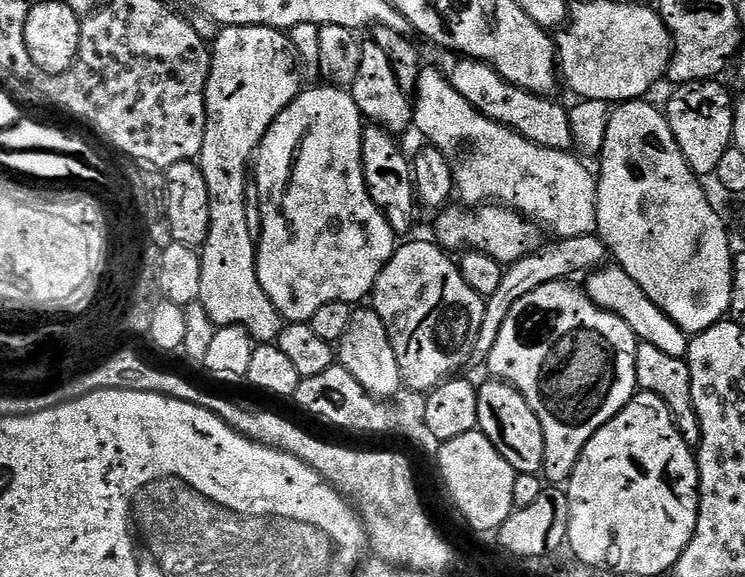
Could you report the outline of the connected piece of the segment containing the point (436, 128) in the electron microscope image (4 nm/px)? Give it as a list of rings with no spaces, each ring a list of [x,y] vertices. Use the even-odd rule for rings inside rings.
[[[421,67],[414,107],[412,122],[415,131],[420,131],[425,136],[427,143],[434,148],[440,148],[446,154],[453,154],[459,148],[468,148],[464,157],[454,164],[456,177],[455,191],[461,196],[463,203],[468,206],[479,206],[489,202],[503,204],[505,208],[513,208],[521,212],[529,220],[540,225],[541,229],[553,232],[553,237],[567,238],[570,236],[591,236],[596,232],[596,186],[597,177],[583,164],[579,155],[572,156],[571,151],[550,150],[546,146],[538,146],[520,132],[510,130],[490,118],[486,118],[450,82],[444,77],[439,67]]]

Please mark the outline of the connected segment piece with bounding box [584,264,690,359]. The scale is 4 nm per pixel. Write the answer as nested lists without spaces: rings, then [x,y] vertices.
[[[608,264],[585,279],[584,291],[594,303],[622,318],[631,328],[631,332],[641,343],[646,343],[665,351],[671,357],[685,359],[688,354],[689,335],[682,331],[670,317],[657,306],[644,290],[616,264]]]

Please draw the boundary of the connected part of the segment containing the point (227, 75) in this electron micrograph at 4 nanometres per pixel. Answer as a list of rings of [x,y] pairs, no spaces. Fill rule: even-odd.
[[[264,26],[221,27],[210,51],[212,69],[204,95],[208,117],[206,134],[202,138],[202,150],[198,157],[200,169],[206,178],[206,190],[210,190],[210,230],[206,242],[199,249],[202,262],[202,290],[199,302],[217,328],[242,326],[251,334],[253,341],[270,344],[280,337],[280,331],[284,329],[286,321],[258,282],[258,244],[250,238],[249,223],[246,222],[246,190],[250,183],[250,165],[266,130],[272,125],[274,118],[278,118],[278,114],[282,114],[282,110],[286,110],[286,106],[290,106],[290,102],[294,102],[294,98],[302,91],[302,61],[296,54],[291,35],[285,34],[281,29]]]

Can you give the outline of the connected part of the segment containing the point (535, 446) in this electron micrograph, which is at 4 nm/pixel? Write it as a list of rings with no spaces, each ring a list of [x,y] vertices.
[[[489,379],[489,384],[481,383],[478,394],[478,422],[479,431],[484,433],[490,442],[510,462],[510,466],[517,474],[537,474],[544,466],[544,431],[542,422],[530,410],[526,398],[511,384],[503,380]]]

